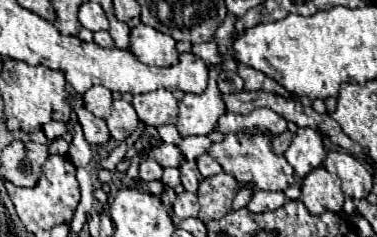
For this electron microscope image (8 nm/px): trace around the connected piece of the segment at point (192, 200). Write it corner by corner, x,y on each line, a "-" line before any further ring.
183,191
181,195
177,195
177,199
175,199
175,203
173,203
173,209
175,209
177,219
197,217
197,213
199,213
197,195
195,195
195,193
187,193
187,191

